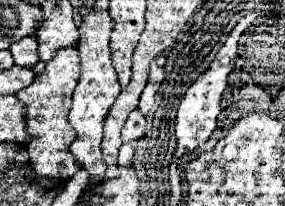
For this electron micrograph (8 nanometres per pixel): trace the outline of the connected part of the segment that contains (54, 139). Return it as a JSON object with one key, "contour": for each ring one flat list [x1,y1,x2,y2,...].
{"contour":[[59,49,55,57,47,63,45,71,35,77,35,81,17,93,17,99,25,103,27,121,25,127,31,135,31,143,27,145,29,163,39,177,47,179,71,179,79,171,79,163,69,153,69,145,75,141,77,133,67,121,67,113,71,107,73,89,79,81,79,53,77,49]]}

